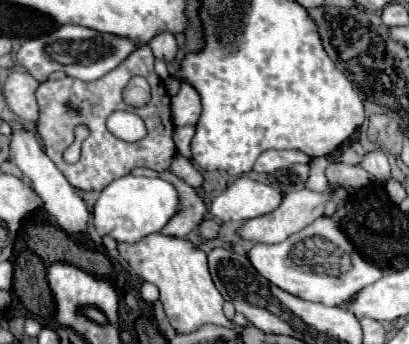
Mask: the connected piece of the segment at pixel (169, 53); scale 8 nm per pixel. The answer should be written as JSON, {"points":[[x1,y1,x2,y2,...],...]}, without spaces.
{"points":[[157,33,149,43,147,43,153,51,153,55,165,63,173,61,175,59,175,53,177,53,177,41,175,41,175,35,173,33]]}

